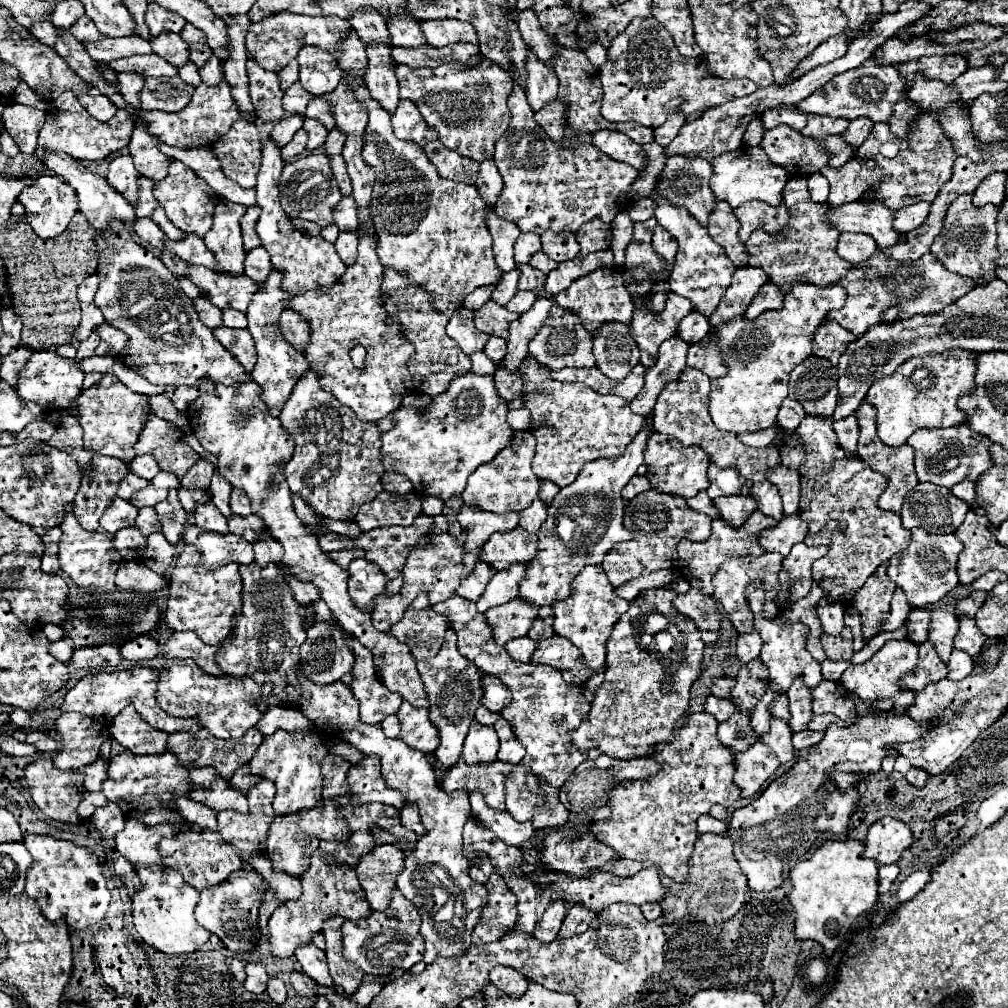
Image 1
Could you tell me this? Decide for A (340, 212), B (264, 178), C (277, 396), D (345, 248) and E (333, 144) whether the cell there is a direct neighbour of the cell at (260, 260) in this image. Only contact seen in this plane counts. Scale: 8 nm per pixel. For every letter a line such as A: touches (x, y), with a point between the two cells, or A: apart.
A: apart
B: touches (269, 255)
C: touches (267, 277)
D: apart
E: apart

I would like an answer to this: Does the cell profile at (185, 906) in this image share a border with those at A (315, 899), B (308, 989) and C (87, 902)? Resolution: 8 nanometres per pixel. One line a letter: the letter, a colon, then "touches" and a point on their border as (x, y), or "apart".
A: apart
B: apart
C: apart

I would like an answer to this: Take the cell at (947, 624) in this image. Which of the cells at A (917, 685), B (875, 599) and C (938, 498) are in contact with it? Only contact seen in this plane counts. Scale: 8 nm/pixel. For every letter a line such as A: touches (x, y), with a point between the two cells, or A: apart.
A: touches (936, 651)
B: apart
C: apart

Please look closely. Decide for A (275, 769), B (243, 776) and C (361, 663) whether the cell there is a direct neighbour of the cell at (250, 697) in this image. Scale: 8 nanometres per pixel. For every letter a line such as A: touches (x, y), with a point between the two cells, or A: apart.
A: apart
B: apart
C: apart

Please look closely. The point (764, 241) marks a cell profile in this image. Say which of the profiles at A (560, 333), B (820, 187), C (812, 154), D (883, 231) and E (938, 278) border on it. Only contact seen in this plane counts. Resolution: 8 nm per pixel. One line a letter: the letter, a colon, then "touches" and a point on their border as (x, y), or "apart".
A: apart
B: touches (809, 193)
C: touches (798, 174)
D: touches (831, 221)
E: touches (844, 274)

